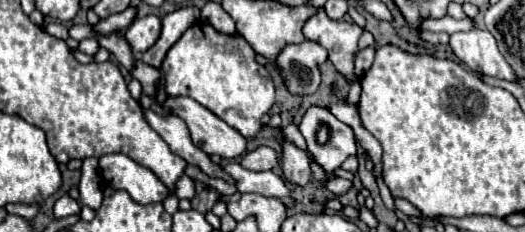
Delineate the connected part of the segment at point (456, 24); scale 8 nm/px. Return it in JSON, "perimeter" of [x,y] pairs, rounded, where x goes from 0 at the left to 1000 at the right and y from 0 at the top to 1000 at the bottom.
{"perimeter":[[[844,73],[844,82],[813,82],[802,125],[813,134],[848,134],[848,142],[867,142],[867,134],[893,134],[901,125],[905,99],[886,73],[886,82],[863,82],[863,73]]]}

